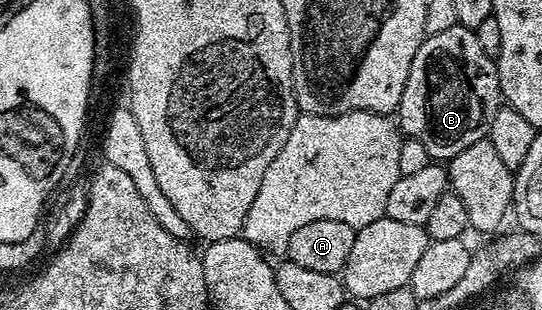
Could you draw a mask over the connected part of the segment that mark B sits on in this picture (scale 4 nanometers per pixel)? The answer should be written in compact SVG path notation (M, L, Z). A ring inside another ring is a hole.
M457 25L423 38L404 84L404 96L400 96L396 122L405 137L420 140L420 144L428 148L431 159L449 160L464 152L468 144L476 144L487 137L490 121L500 108L501 98L497 61L480 48L478 35L471 27Z

